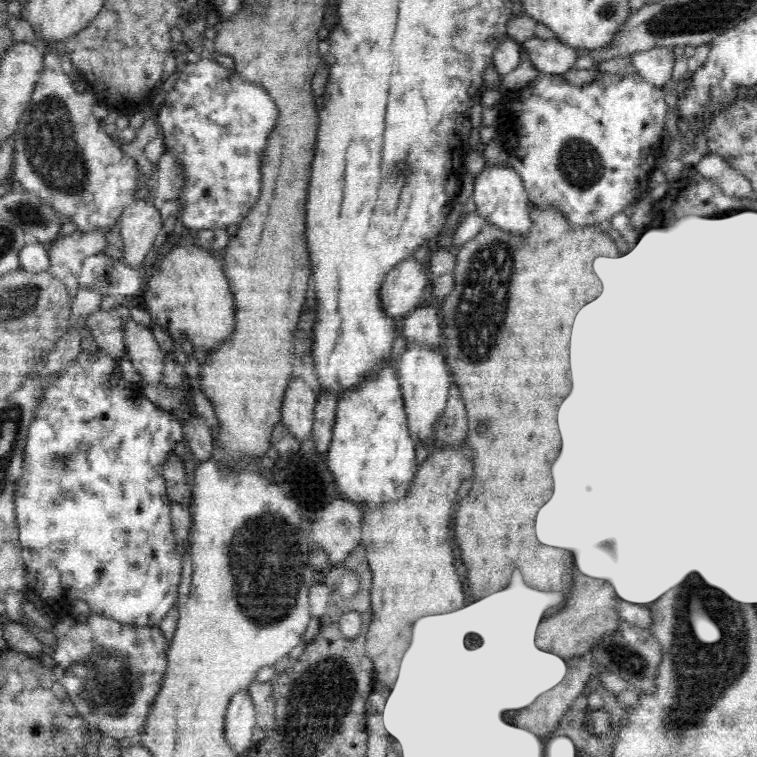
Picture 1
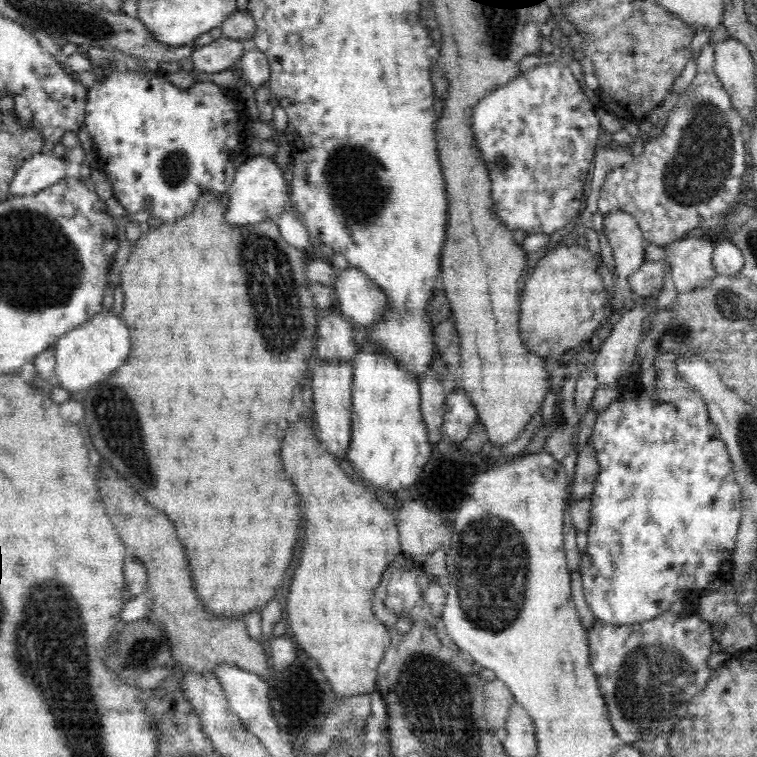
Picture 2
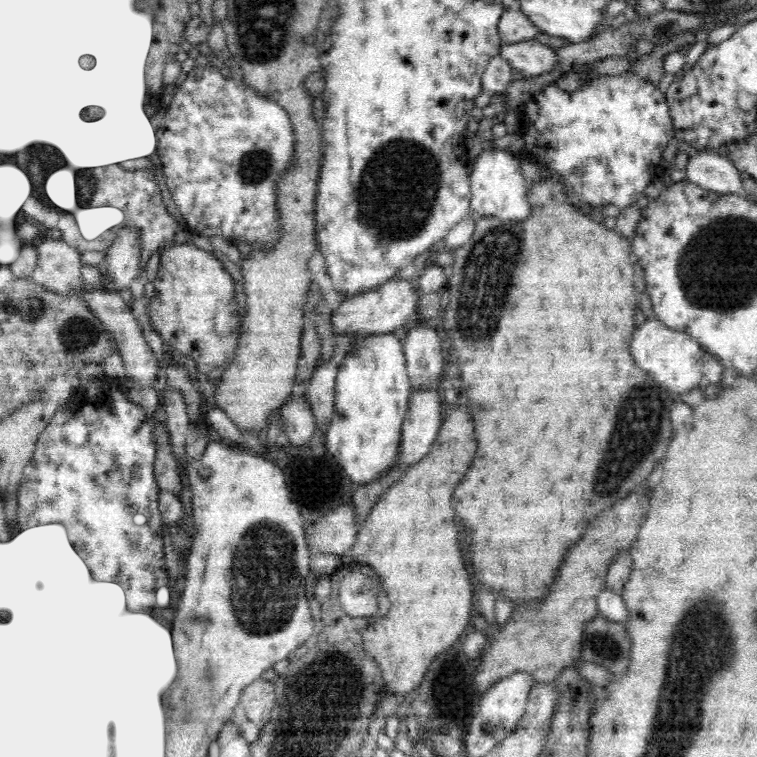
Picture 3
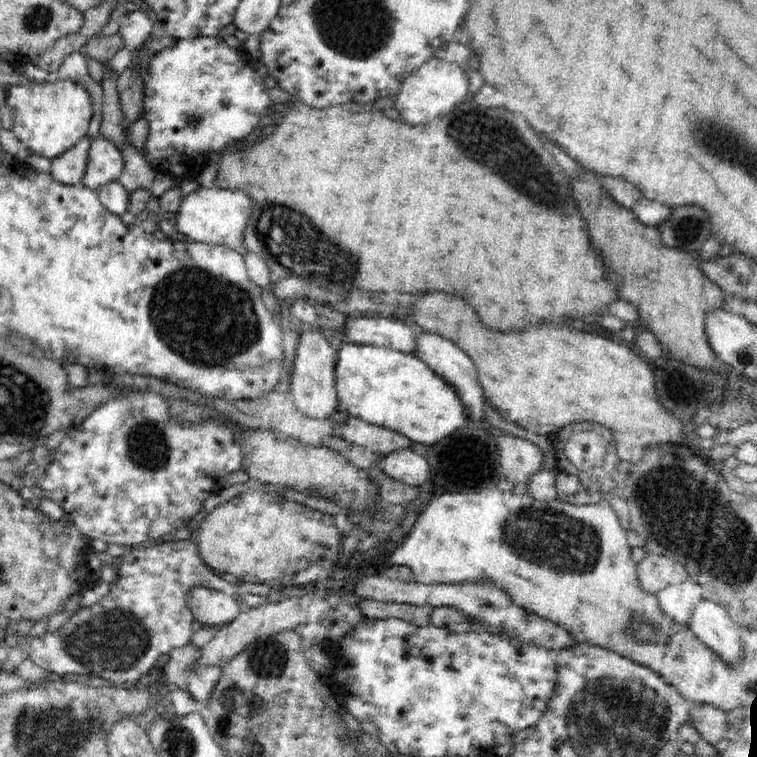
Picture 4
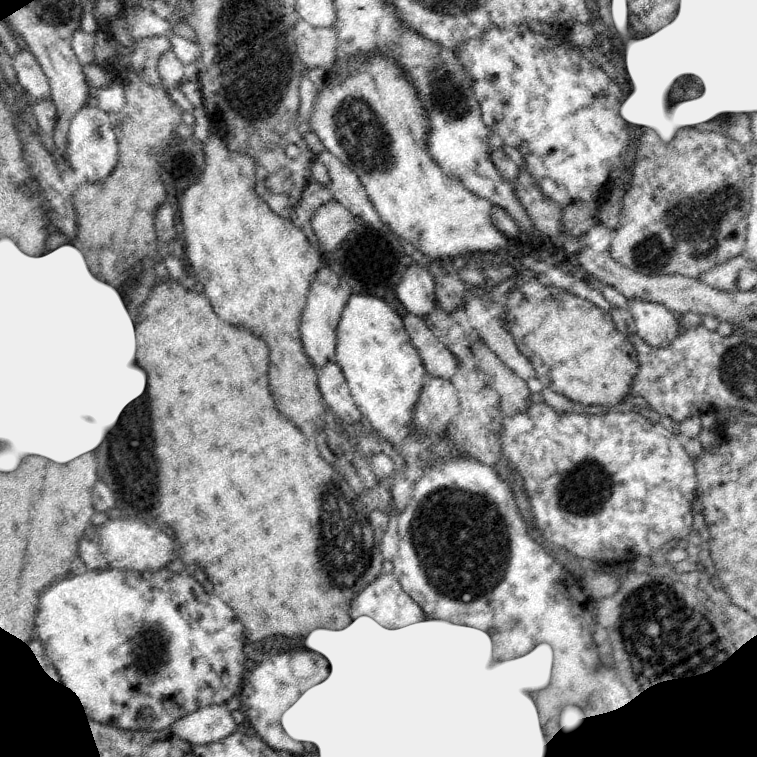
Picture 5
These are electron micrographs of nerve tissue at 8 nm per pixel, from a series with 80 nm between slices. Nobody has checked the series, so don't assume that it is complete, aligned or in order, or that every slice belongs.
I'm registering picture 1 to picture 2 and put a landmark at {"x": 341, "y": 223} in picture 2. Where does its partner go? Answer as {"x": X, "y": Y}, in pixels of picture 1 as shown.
{"x": 415, "y": 223}

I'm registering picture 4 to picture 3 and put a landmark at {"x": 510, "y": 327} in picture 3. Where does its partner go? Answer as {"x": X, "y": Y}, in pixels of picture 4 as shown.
{"x": 360, "y": 238}

